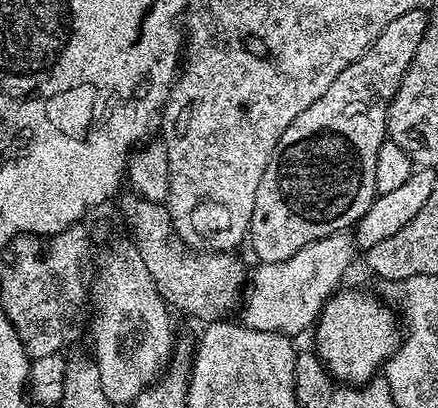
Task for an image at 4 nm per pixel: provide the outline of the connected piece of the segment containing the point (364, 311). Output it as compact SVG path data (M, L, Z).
M344 289L334 293L325 302L325 307L315 322L315 352L328 369L330 377L360 387L376 378L379 370L397 350L398 314L380 296L372 297L361 289Z

